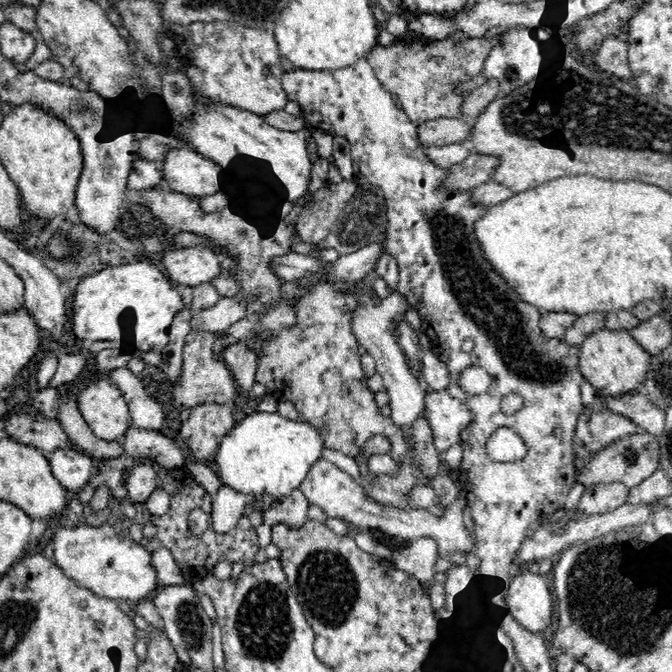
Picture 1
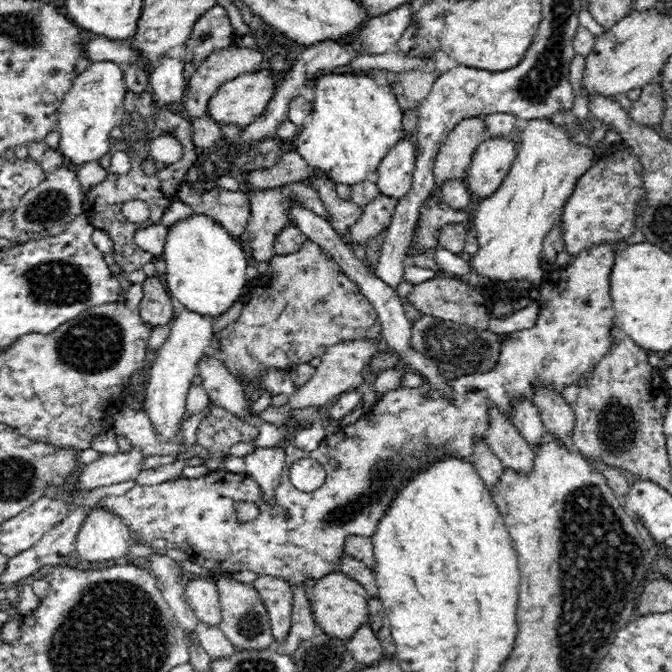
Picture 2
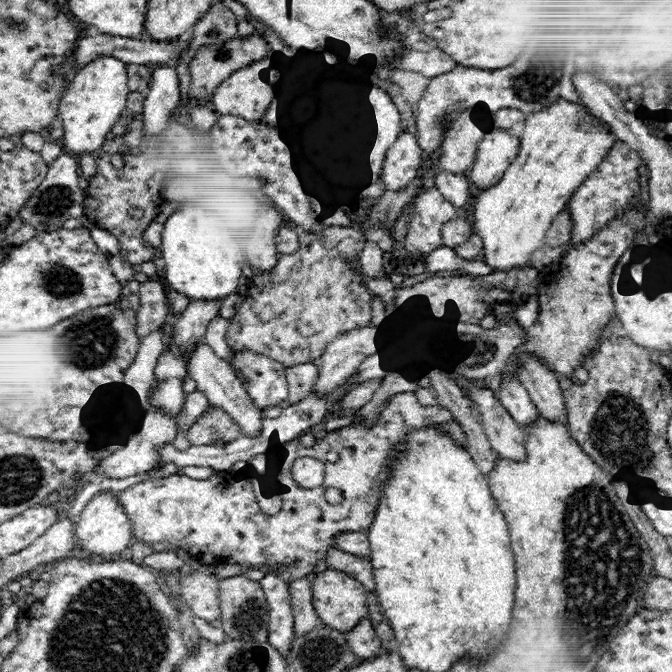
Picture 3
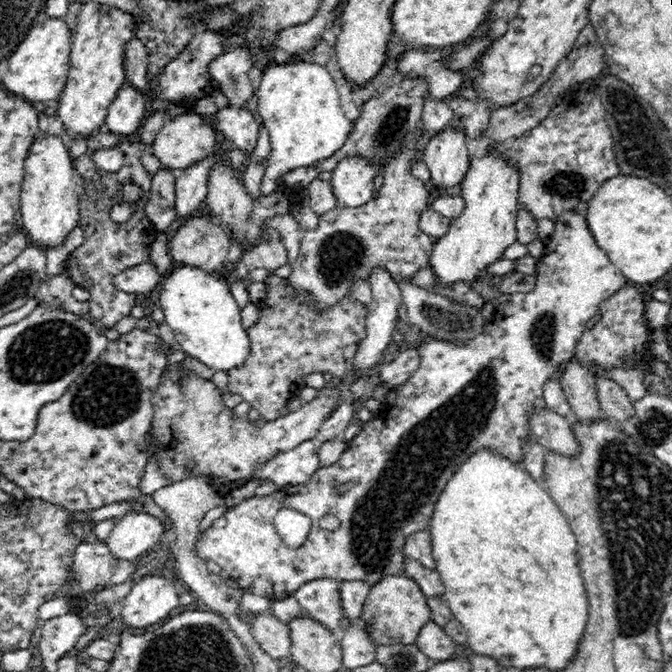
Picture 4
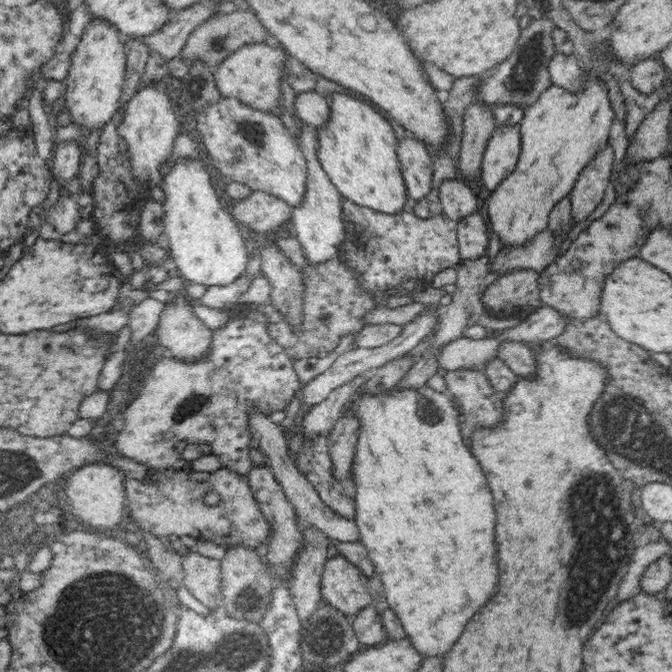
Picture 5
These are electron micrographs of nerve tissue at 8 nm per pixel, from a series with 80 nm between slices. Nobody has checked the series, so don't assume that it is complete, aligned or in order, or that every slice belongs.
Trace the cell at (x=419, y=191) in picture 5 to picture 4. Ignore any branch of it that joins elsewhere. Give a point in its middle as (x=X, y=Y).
(x=352, y=180)

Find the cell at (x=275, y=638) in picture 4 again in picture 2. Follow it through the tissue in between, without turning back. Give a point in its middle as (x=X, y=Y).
(x=203, y=597)

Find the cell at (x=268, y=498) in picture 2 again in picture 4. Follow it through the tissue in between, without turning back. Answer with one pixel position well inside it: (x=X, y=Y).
(x=297, y=466)

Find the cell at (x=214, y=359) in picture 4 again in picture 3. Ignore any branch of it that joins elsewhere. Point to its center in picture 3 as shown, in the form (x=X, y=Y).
(x=202, y=259)

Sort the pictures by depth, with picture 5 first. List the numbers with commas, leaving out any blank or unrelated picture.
5, 3, 2, 1, 4

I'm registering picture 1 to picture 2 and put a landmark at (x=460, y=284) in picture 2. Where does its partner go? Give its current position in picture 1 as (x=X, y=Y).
(x=303, y=203)

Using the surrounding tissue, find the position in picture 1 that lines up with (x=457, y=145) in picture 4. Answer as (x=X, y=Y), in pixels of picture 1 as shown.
(x=195, y=166)

